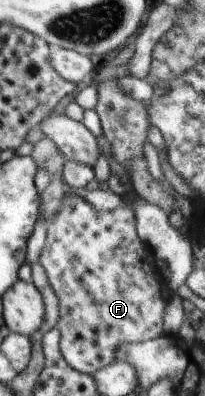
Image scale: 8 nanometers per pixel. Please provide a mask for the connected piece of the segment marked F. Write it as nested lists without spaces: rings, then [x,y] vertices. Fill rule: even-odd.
[[[65,192],[60,209],[49,219],[47,225],[46,247],[43,247],[39,262],[46,270],[48,281],[53,287],[54,293],[59,299],[59,320],[56,327],[60,330],[60,351],[64,359],[74,369],[91,376],[95,371],[111,364],[115,359],[115,349],[120,344],[145,342],[156,339],[162,335],[162,325],[164,325],[164,313],[166,313],[166,303],[162,295],[162,285],[158,279],[158,267],[154,265],[154,255],[148,251],[149,247],[144,247],[144,242],[139,238],[137,232],[137,220],[135,213],[130,208],[119,207],[111,211],[95,209],[90,202],[74,192]]]

